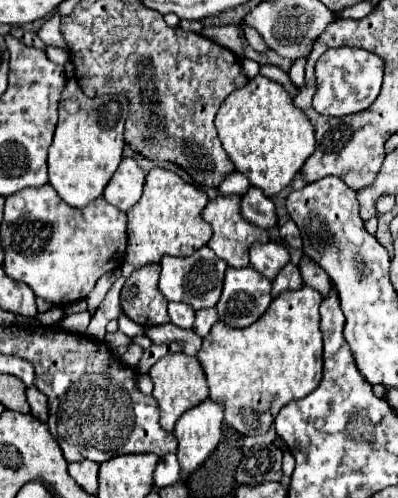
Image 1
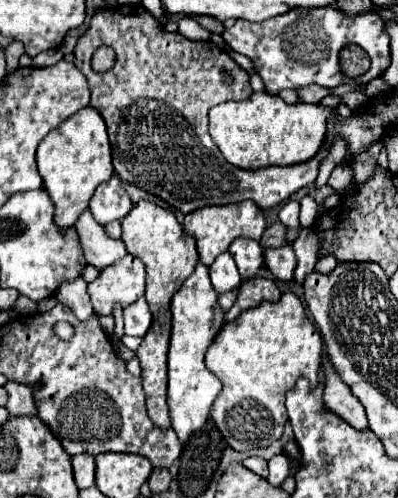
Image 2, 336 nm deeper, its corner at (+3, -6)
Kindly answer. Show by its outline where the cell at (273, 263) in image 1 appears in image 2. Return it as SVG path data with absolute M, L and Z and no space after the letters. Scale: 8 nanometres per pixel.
M235 238L229 246L229 252L233 260L237 262L239 274L243 280L249 280L255 276L255 272L263 266L263 248L259 242L249 238Z

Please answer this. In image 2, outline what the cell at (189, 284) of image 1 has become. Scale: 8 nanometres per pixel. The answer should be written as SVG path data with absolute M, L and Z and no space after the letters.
M199 262L193 274L183 282L183 286L175 292L171 300L171 314L173 314L173 330L169 340L169 388L167 388L167 404L171 410L171 424L177 432L181 442L199 430L207 418L213 400L221 392L221 382L211 374L205 366L205 352L211 346L213 338L219 334L219 328L225 324L225 312L217 302L217 292L209 280L209 268Z

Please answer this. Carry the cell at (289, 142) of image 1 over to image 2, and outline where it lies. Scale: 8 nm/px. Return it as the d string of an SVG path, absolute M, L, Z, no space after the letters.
M253 92L249 100L243 102L223 102L209 110L209 134L213 142L219 146L223 158L237 168L257 170L265 166L291 166L311 160L319 152L327 134L327 120L335 112L333 108L325 108L321 104L285 104L279 96L271 96L267 92Z

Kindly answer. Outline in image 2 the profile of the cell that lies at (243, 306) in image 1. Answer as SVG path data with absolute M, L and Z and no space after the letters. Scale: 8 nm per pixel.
M223 252L223 254L219 254L215 258L215 262L209 266L209 276L211 276L213 288L219 294L229 292L229 290L233 290L235 286L241 284L241 278L239 278L237 266L235 266L235 260L231 258L229 252Z

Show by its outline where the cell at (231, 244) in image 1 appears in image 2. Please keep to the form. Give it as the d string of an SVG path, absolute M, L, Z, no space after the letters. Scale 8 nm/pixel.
M245 200L239 204L227 204L227 206L207 206L207 208L199 208L195 212L189 212L183 220L183 232L191 238L195 238L197 242L197 252L199 252L199 260L207 266L211 266L211 262L229 248L229 244L239 238L239 236L247 236L251 240L259 240L263 236L265 230L265 218L263 212L255 206L255 202Z

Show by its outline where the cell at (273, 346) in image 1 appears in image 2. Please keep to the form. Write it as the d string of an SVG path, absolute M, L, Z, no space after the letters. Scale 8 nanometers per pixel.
M285 292L279 302L263 302L253 310L245 310L239 318L223 326L223 330L217 334L217 338L207 350L205 364L223 384L221 394L215 398L211 406L211 418L233 450L251 452L255 448L265 448L281 438L283 426L287 422L285 394L295 386L299 378L307 378L311 386L317 386L321 354L323 354L321 334L313 324L313 320L305 314L301 300L293 292Z

